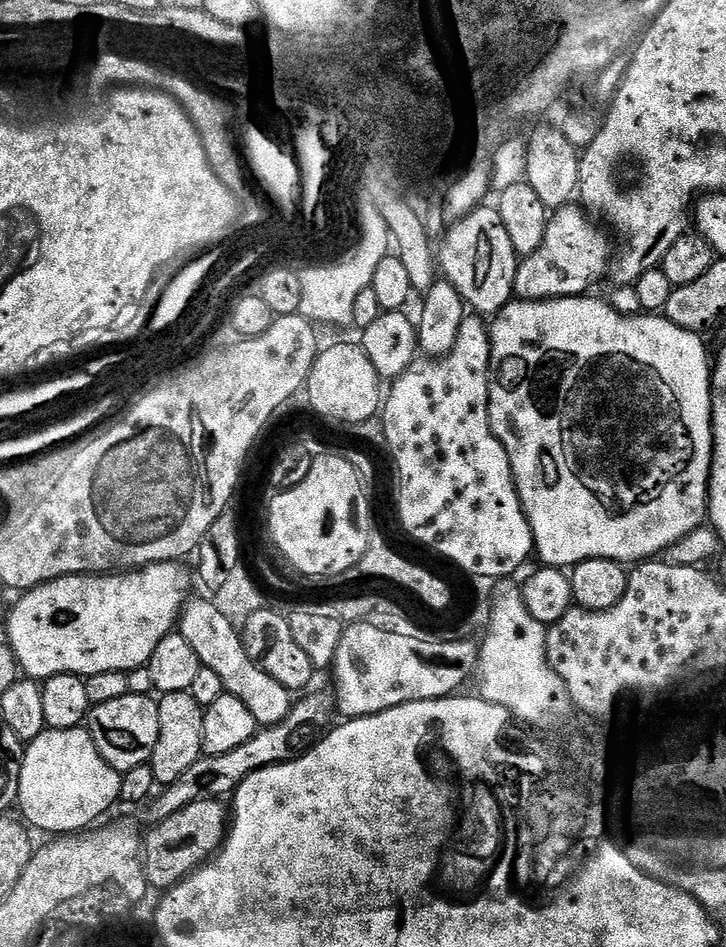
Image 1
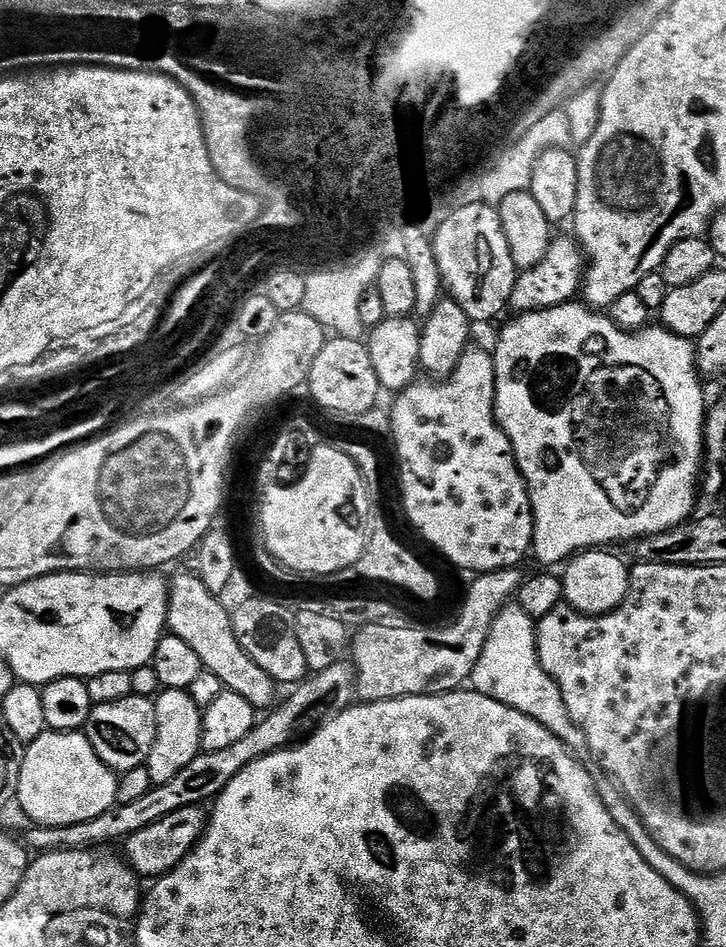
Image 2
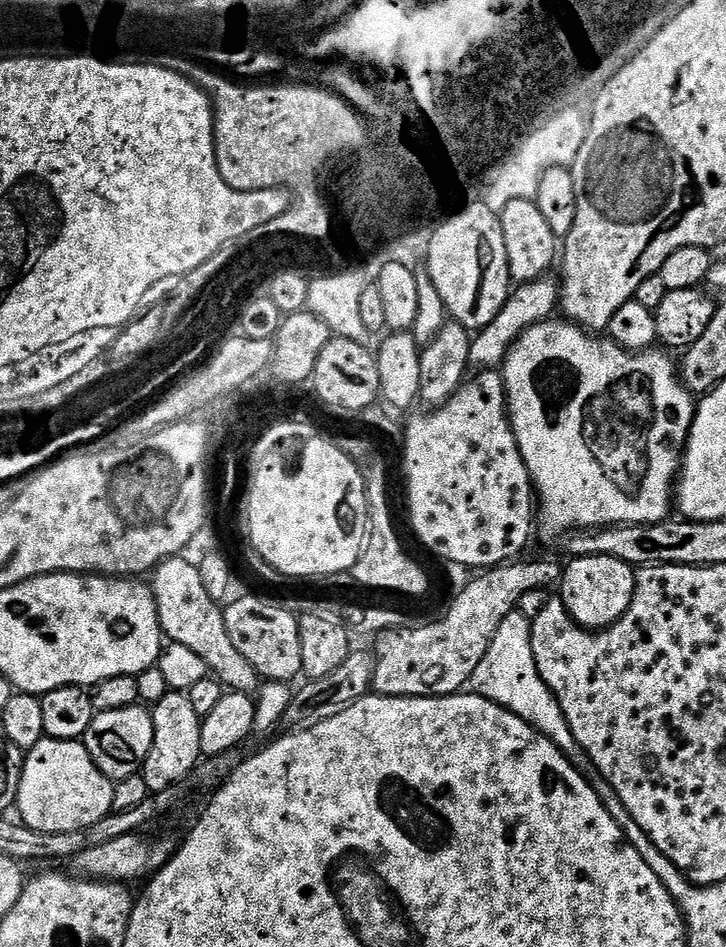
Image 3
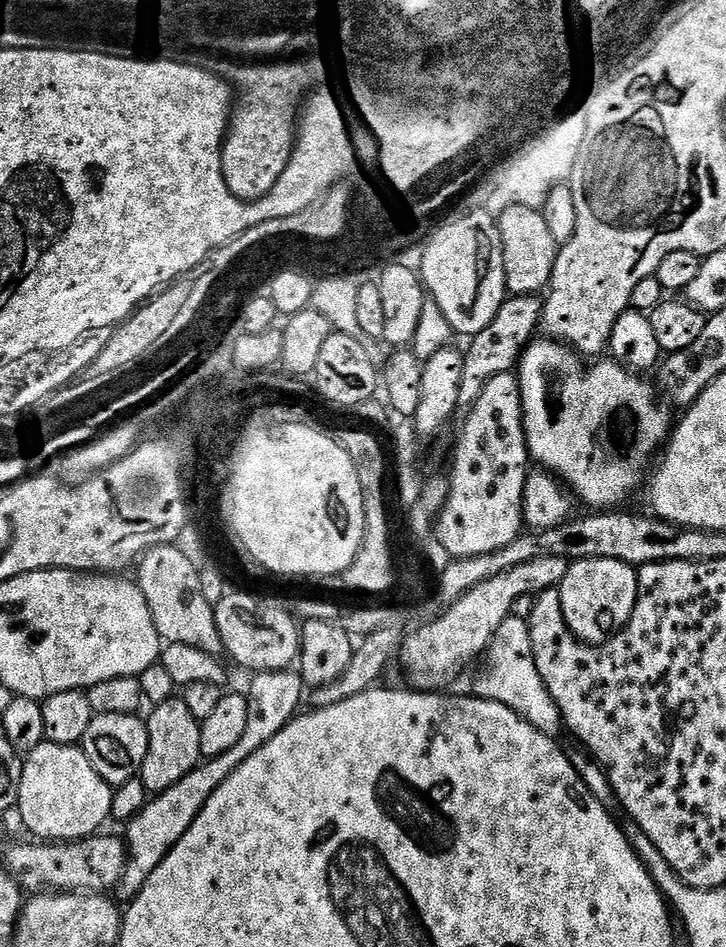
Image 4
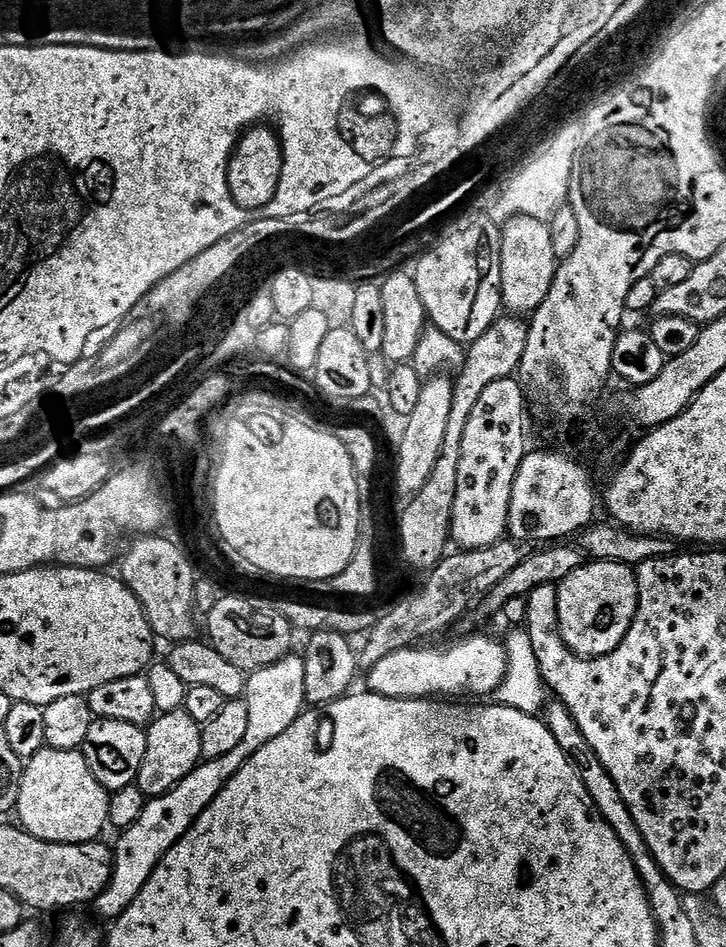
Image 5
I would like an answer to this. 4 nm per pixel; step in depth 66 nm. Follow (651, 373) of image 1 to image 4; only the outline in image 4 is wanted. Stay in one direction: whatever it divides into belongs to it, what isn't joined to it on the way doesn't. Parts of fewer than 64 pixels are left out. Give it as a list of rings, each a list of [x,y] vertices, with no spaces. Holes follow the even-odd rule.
[[[547,338],[533,339],[532,343],[529,344],[525,350],[524,355],[520,357],[518,379],[520,382],[520,397],[522,398],[522,406],[524,407],[524,433],[526,434],[526,442],[528,443],[528,455],[535,463],[536,460],[540,463],[537,465],[539,465],[541,469],[547,470],[559,477],[559,479],[571,489],[575,499],[579,501],[579,503],[581,500],[582,503],[589,504],[589,509],[592,510],[616,510],[621,506],[627,505],[624,503],[626,503],[639,488],[641,491],[642,485],[645,483],[646,477],[649,475],[658,453],[665,447],[666,441],[674,427],[674,416],[672,420],[671,412],[673,409],[662,399],[661,393],[653,381],[652,385],[651,382],[648,381],[648,378],[634,373],[628,368],[623,368],[622,365],[616,363],[615,360],[611,358],[600,358],[595,362],[589,363],[592,364],[589,368],[583,363],[587,364],[573,349],[569,348],[568,345],[562,344],[558,340],[550,340]]]

